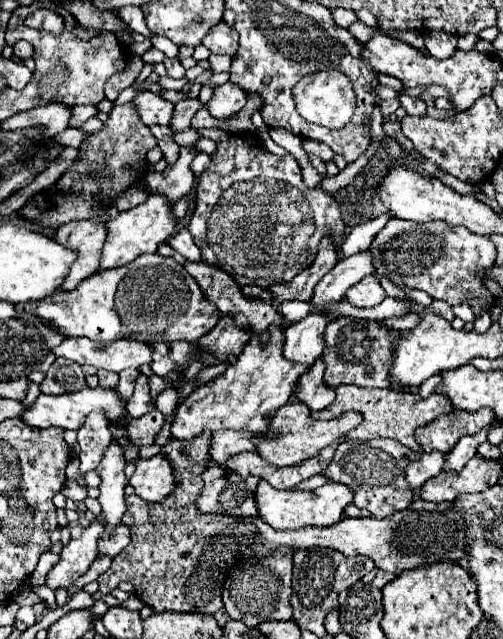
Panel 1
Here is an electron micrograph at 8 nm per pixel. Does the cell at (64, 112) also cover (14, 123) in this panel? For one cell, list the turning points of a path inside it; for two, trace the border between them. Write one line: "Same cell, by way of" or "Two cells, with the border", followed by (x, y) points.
Same cell, by way of (39, 116)

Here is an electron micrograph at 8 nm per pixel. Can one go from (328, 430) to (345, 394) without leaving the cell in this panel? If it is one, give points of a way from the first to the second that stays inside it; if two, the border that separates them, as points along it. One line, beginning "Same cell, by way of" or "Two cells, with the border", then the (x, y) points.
Two cells, with the border (311, 412), (311, 416), (315, 420), (332, 420), (344, 413), (359, 413), (361, 415), (360, 425), (352, 429), (344, 439)

